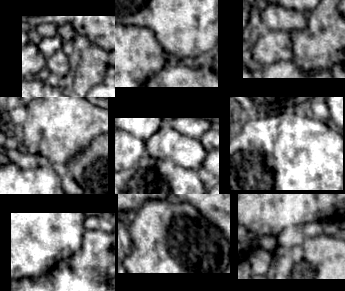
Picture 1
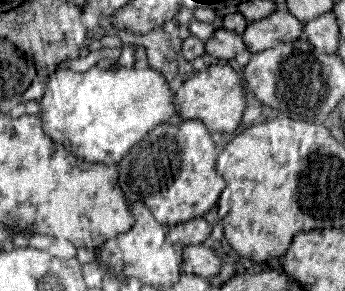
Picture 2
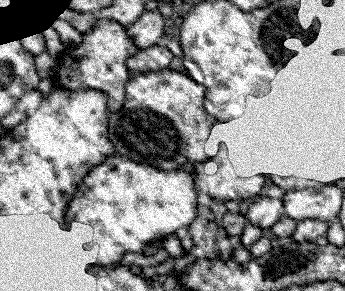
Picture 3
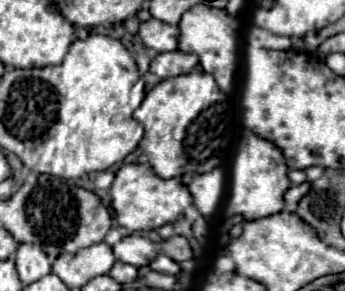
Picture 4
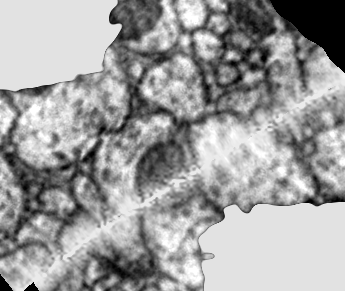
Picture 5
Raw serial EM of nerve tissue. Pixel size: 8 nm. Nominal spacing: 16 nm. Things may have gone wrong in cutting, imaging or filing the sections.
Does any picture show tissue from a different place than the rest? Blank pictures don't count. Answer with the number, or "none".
none

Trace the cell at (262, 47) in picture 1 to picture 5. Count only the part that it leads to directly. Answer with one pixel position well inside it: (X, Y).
(61, 205)

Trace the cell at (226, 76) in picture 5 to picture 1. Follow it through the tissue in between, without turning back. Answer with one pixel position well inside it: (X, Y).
(58, 65)

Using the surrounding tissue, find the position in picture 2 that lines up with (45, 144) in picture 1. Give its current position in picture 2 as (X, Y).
(61, 48)

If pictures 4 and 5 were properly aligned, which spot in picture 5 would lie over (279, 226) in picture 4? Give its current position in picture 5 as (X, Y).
(327, 179)

